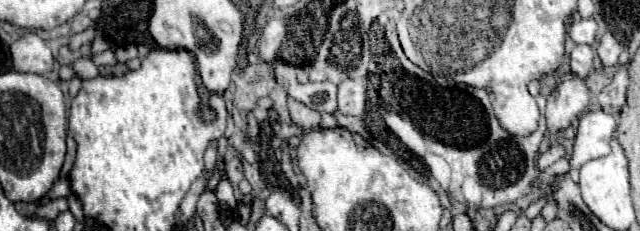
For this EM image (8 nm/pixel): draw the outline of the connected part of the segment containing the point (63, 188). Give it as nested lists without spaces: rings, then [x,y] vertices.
[[[59,179],[53,184],[53,188],[49,190],[49,194],[47,194],[41,202],[47,202],[47,200],[51,200],[51,198],[68,197],[70,194],[71,188],[68,179]]]

